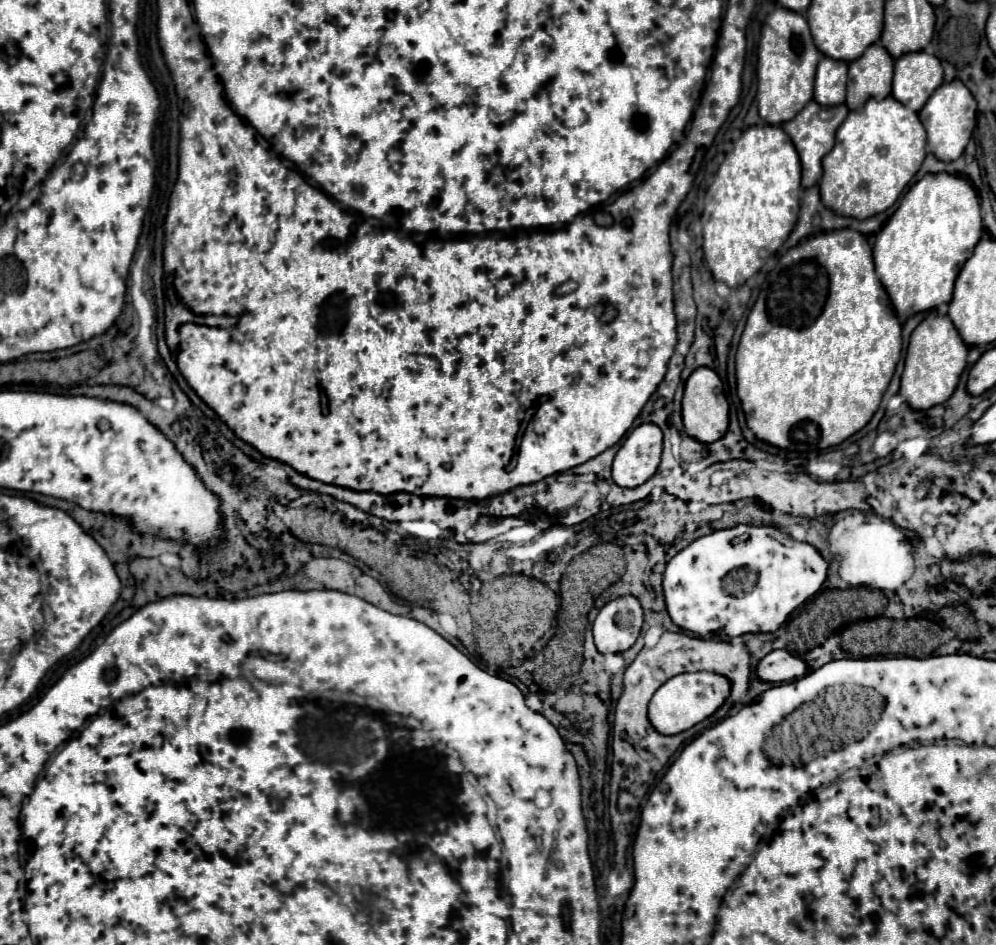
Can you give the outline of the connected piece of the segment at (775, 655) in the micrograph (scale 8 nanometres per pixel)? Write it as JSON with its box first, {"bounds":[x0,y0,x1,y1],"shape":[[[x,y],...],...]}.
{"bounds":[757,650,807,682],"shape":[[[773,650],[757,664],[757,676],[765,682],[791,682],[805,672],[807,664],[787,650]]]}

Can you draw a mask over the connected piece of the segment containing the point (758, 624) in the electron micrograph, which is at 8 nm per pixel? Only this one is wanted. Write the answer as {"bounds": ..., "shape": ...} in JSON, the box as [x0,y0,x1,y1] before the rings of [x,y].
{"bounds":[663,524,829,638],"shape":[[[739,524],[735,528],[715,530],[697,538],[667,562],[667,570],[663,574],[667,612],[679,628],[701,638],[711,638],[715,634],[741,636],[747,632],[775,632],[795,608],[819,592],[827,578],[827,570],[829,562],[815,546],[807,542],[793,542],[775,526]]]}

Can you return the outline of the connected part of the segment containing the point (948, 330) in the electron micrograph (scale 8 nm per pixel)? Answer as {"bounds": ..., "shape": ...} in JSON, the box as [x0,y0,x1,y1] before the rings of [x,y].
{"bounds":[899,312,967,410],"shape":[[[937,312],[929,314],[911,334],[899,394],[909,406],[915,406],[915,410],[927,410],[927,406],[945,402],[953,394],[967,366],[967,350],[967,344],[959,336],[949,316],[941,316]]]}

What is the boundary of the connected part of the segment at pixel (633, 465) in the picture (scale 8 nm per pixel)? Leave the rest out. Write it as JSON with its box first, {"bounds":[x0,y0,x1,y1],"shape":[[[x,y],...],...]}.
{"bounds":[612,424,663,488],"shape":[[[655,424],[637,426],[613,460],[612,480],[621,487],[635,488],[649,480],[661,461],[663,432]]]}

